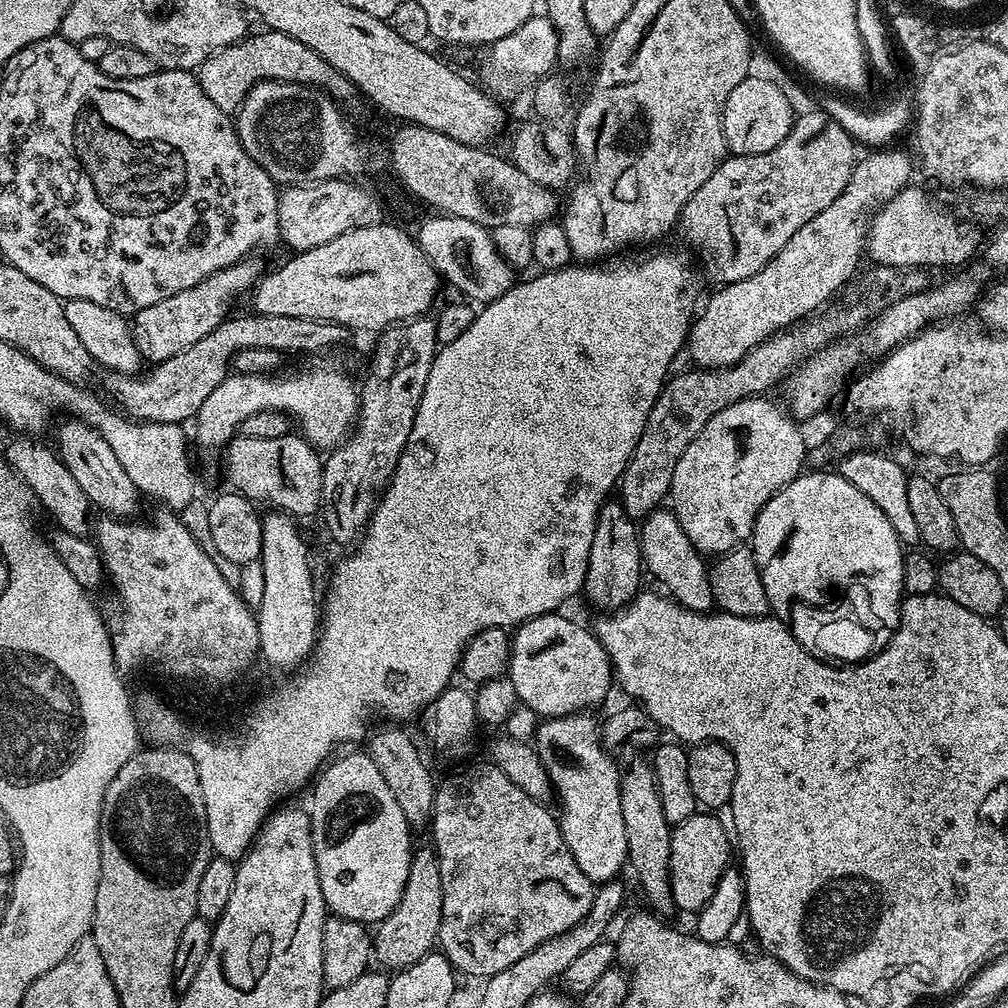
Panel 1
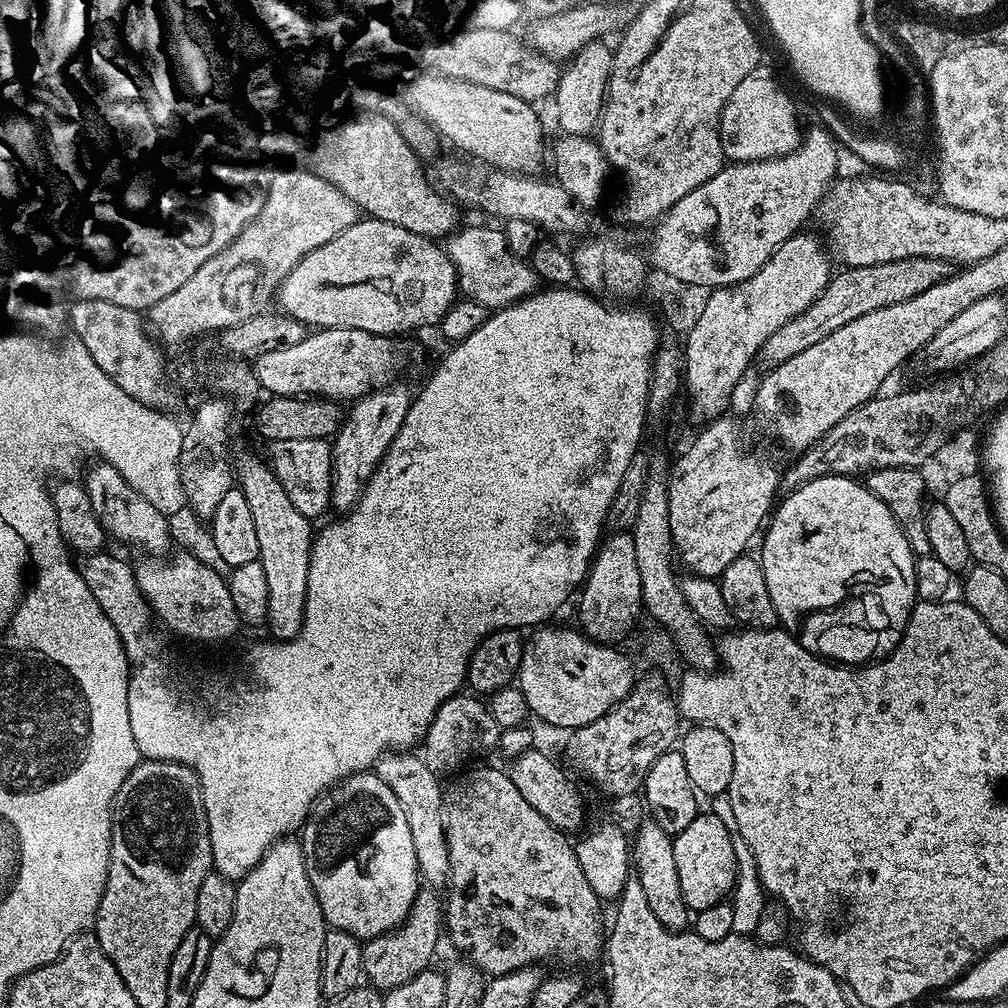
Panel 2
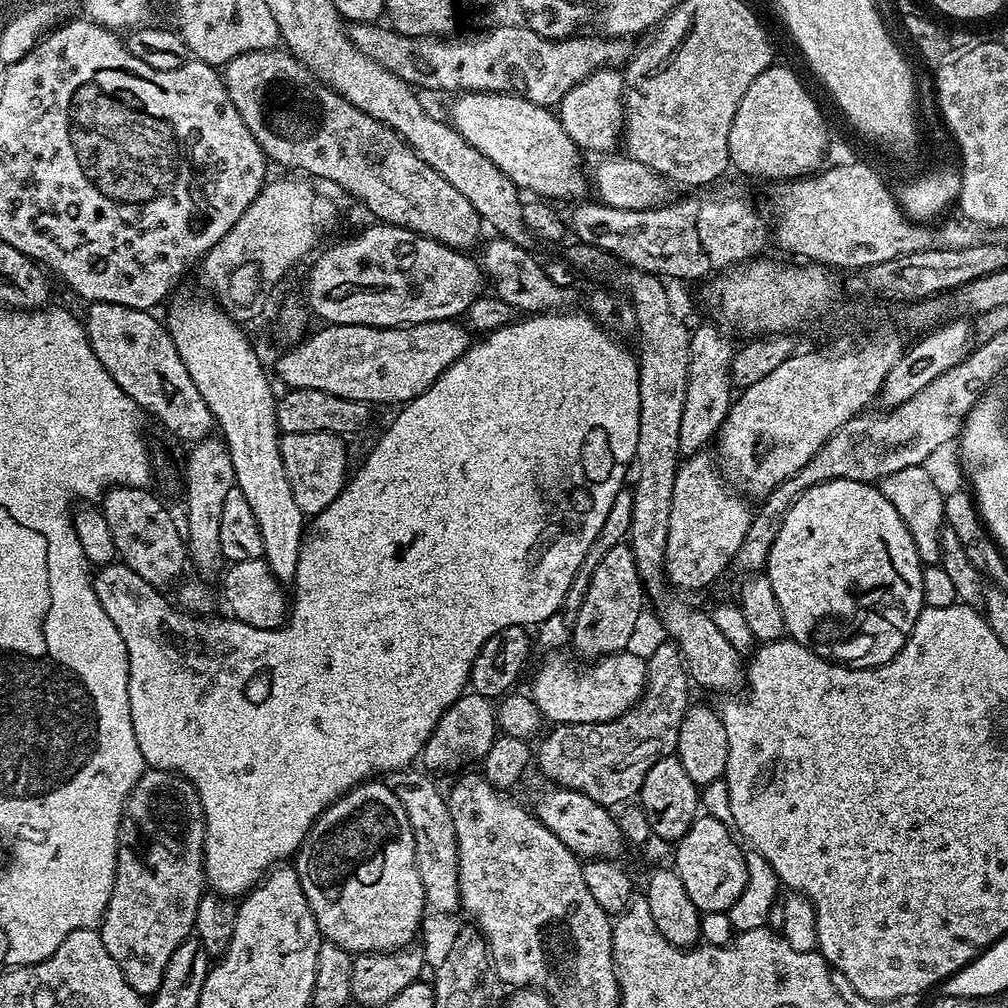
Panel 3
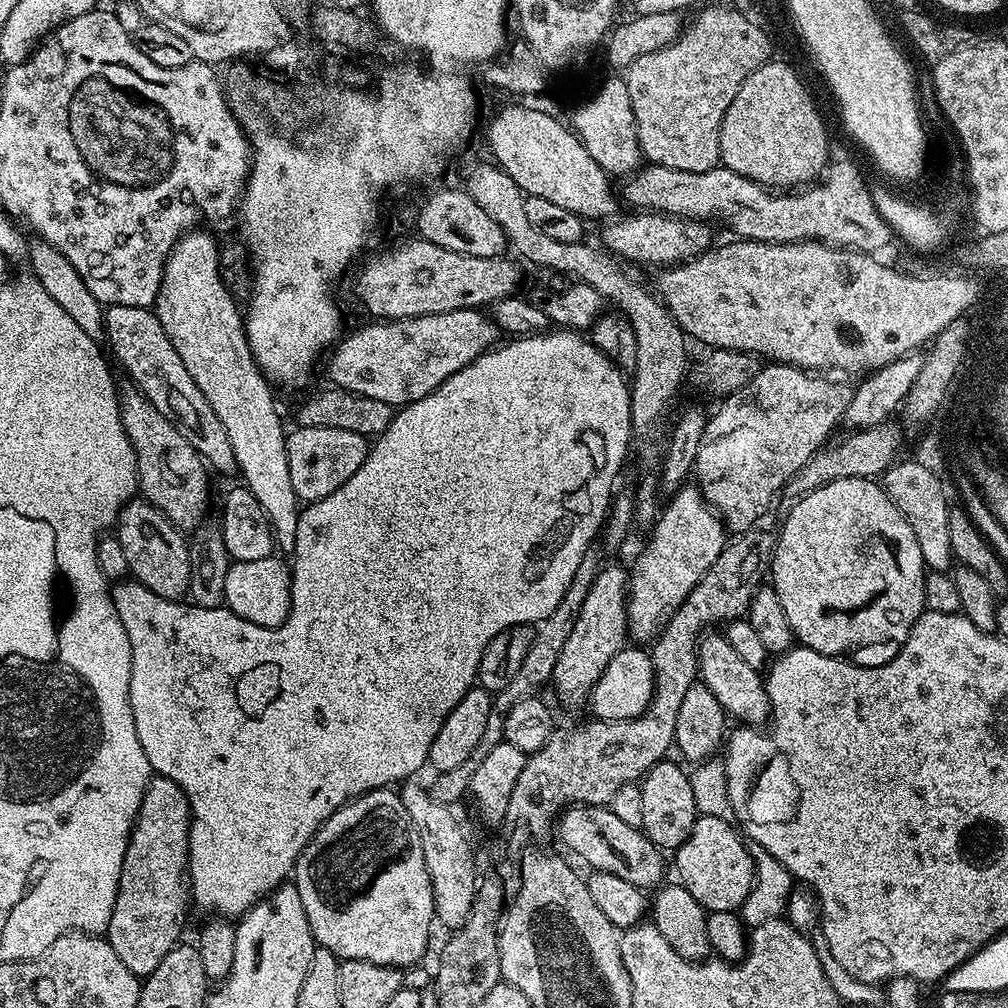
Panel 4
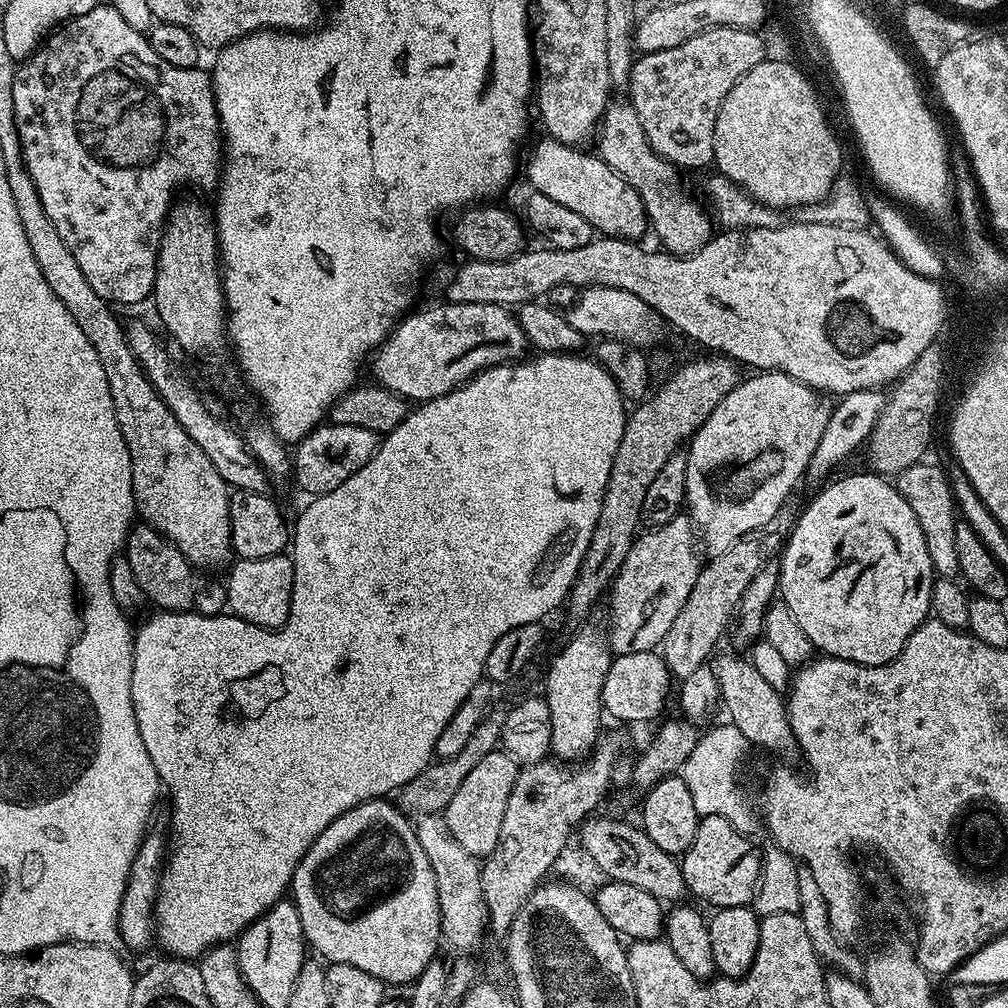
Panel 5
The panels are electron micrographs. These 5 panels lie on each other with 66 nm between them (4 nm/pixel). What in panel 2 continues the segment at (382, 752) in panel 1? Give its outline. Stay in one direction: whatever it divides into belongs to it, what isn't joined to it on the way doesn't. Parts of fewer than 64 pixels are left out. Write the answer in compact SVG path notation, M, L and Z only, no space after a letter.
M408 750L387 752L376 761L374 771L386 786L390 786L394 798L398 798L398 806L402 806L402 814L406 814L410 838L414 838L414 854L418 854L421 881L440 890L447 885L450 874L450 854L444 833L445 789L442 784L440 788L441 777L428 770L419 755L412 754Z

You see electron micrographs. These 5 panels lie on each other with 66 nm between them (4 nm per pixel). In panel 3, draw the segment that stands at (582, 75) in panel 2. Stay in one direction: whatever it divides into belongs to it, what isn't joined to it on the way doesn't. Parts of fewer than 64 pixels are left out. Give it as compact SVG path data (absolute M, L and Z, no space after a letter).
M603 68L578 82L561 98L558 115L562 130L570 134L577 148L588 154L612 154L621 147L624 130L624 89L625 73L619 68Z

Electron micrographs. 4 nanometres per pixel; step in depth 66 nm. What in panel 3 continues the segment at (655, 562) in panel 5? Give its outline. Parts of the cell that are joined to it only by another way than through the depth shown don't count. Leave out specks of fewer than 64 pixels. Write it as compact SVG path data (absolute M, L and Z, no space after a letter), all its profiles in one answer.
M701 450L681 459L674 478L664 575L669 585L680 590L704 588L733 565L754 515L753 509L748 509L749 501L739 491L729 487L717 461L706 453Z

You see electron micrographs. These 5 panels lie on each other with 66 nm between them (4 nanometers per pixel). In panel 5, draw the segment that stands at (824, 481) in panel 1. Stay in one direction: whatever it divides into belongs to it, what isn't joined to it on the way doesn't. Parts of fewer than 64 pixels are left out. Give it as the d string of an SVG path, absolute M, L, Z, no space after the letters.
M872 470L865 471L825 483L821 487L825 488L805 506L804 513L794 520L783 541L782 555L778 560L780 566L778 596L786 602L786 606L790 606L790 614L794 614L798 626L802 626L802 631L805 632L806 638L810 638L813 649L817 653L834 660L849 660L855 664L888 664L906 646L910 634L914 634L914 630L918 630L918 626L929 619L934 573L930 554L926 551L926 538L922 534L922 526L918 526L918 518L914 518L914 510L910 510L910 502L902 498L902 494L896 489L891 479L877 475Z

